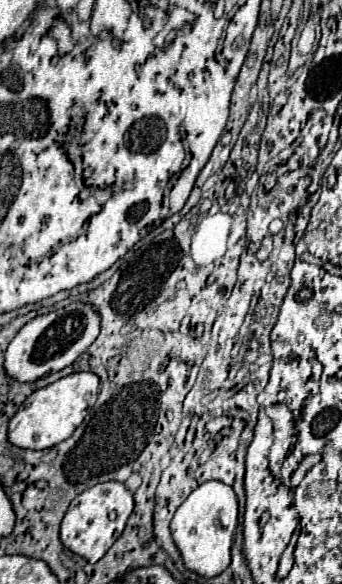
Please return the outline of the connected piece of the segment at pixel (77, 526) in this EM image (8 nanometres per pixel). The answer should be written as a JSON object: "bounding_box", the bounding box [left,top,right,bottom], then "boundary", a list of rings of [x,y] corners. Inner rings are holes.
{"bounding_box":[60,482,134,562],"boundary":[[[102,482],[92,486],[90,490],[82,492],[80,496],[76,496],[62,520],[62,530],[60,530],[60,540],[62,544],[72,550],[74,554],[86,558],[88,562],[98,562],[108,548],[120,538],[126,520],[130,516],[134,508],[134,500],[132,494],[126,490],[126,486],[122,482]],[[116,510],[118,518],[114,522],[108,520],[108,512]]]}

